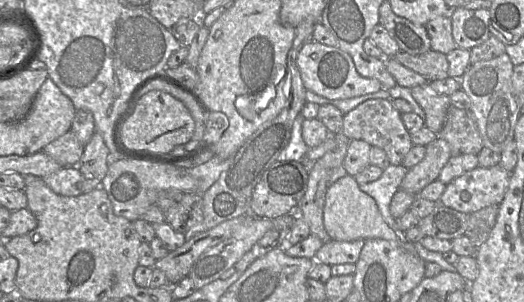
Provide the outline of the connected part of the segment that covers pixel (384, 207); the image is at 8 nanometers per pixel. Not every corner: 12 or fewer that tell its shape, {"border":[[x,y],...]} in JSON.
{"border":[[390,164],[379,179],[359,184],[394,231],[390,204],[408,171]]}

